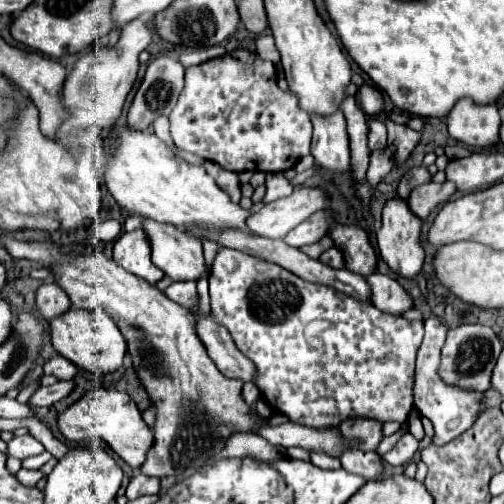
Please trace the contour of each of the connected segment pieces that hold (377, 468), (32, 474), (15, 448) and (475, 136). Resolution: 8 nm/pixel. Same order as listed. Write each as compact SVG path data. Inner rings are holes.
M351 451L341 457L341 465L347 473L365 477L367 481L375 481L381 477L385 465L377 453L365 453L365 451Z
M19 469L19 473L17 473L17 479L19 479L23 485L31 485L31 487L35 487L35 483L37 483L41 477L45 477L45 475L43 475L39 469L37 469L37 471Z
M23 435L23 437L13 437L9 443L7 443L7 449L9 449L9 455L11 457L17 457L17 459L25 459L25 457L31 457L31 455L39 455L45 451L45 447L31 435Z
M469 97L455 103L447 117L449 135L469 147L499 143L499 111L495 105L477 105Z

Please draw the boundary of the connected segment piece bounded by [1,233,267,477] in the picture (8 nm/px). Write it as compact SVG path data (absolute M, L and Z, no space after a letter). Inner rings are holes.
M9 233L1 235L1 241L7 245L7 251L13 259L31 259L45 267L49 267L55 273L55 283L69 295L73 307L93 311L97 307L103 307L105 313L109 313L119 327L121 335L127 341L129 357L133 363L133 369L145 387L151 405L155 407L155 445L147 455L147 461L139 469L143 475L153 477L165 477L165 475L191 475L195 473L205 461L215 457L223 451L227 439L233 433L255 433L257 427L267 425L267 421L261 415L253 413L253 407L247 405L241 397L243 381L239 379L227 379L221 375L221 371L213 365L211 357L207 355L205 345L201 345L201 339L197 337L197 331L193 329L193 315L165 297L157 287L149 285L147 281L131 275L129 271L121 269L117 263L113 263L111 257L103 253L93 255L81 255L81 257L69 257L59 251L57 245L49 243L21 243L15 241Z

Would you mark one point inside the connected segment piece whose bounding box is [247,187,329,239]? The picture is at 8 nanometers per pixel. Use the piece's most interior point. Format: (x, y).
(275, 220)

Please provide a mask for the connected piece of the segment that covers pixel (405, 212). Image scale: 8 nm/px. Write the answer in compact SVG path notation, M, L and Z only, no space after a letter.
M401 197L389 199L383 207L383 225L377 231L377 247L385 263L401 277L415 277L423 267L425 253L419 245L419 233L421 233L421 219L411 213L407 201Z

